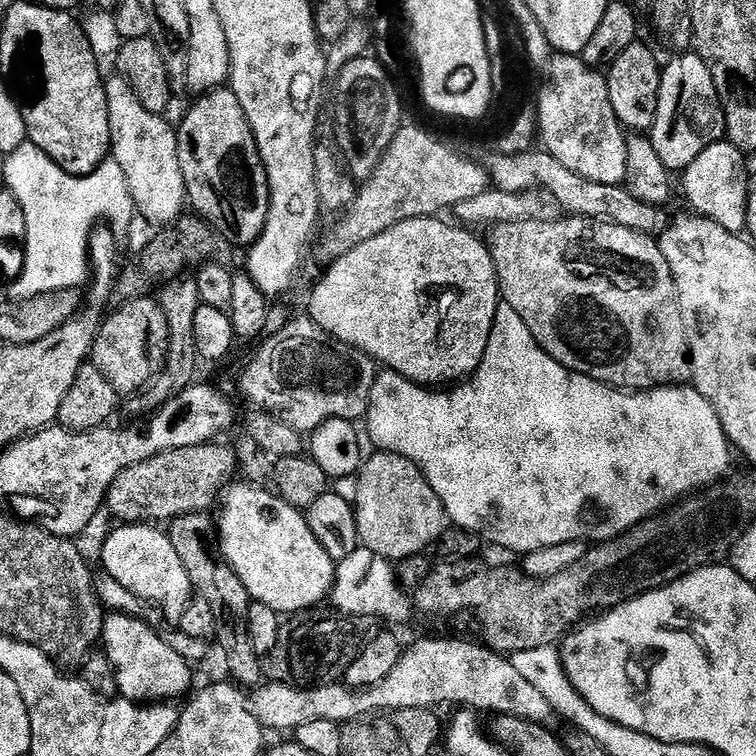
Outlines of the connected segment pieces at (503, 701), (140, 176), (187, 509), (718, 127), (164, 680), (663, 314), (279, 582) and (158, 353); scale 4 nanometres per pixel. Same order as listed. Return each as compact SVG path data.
M420 640L401 651L394 670L383 678L377 685L361 690L351 690L343 683L328 684L325 688L295 688L289 684L273 684L265 682L260 685L251 697L250 707L255 716L260 720L260 727L265 730L273 728L276 732L295 733L296 728L308 722L328 719L339 725L358 718L369 716L371 712L389 712L390 710L410 710L411 708L439 709L439 704L460 704L465 709L477 714L496 712L497 717L513 716L529 720L535 724L547 725L548 719L553 719L554 713L546 697L514 670L511 659L507 655L494 652L491 648L484 647L481 643L470 644L466 640Z
M119 74L110 77L104 89L110 110L110 156L118 162L118 166L122 166L122 174L126 174L133 209L139 219L141 216L152 224L160 224L156 226L175 224L186 208L182 166L178 166L176 128L168 125L164 116L150 114L150 110L138 102L128 83Z
M220 442L163 451L146 462L127 467L111 484L105 505L124 524L162 524L180 516L202 514L215 505L218 493L235 477L237 470L235 451Z
M692 50L673 56L676 57L669 64L665 63L660 73L658 114L650 139L654 150L658 150L658 158L662 158L669 172L680 174L690 166L690 162L694 162L694 158L698 158L698 154L702 154L702 150L706 150L706 146L725 139L726 133L724 107L706 62L702 62L702 58Z
M121 612L105 615L102 651L110 658L110 666L114 666L116 687L123 699L137 702L154 702L157 700L166 702L172 698L170 696L182 695L192 682L193 665L184 660L182 654L178 654L178 650L174 650L174 646L162 642L162 638L157 632L150 630L150 626L146 626L146 622L133 616L127 616Z
M568 216L552 221L518 221L513 224L498 224L491 229L491 232L492 261L496 267L496 276L500 280L503 303L509 304L518 313L518 318L522 318L522 322L530 326L530 334L534 334L538 346L542 346L542 350L546 350L546 354L550 354L554 362L586 378L594 378L598 382L609 384L611 388L621 390L684 386L691 381L692 358L688 351L688 331L684 328L682 310L676 297L676 283L659 243L653 237L634 230L626 230L626 226L618 226L610 220L591 220L585 216Z
M232 482L223 489L218 500L218 552L242 578L242 586L251 594L255 603L270 606L270 610L281 614L295 614L315 609L320 599L327 597L336 577L336 564L322 550L318 538L308 525L307 515L301 509L290 506L275 491L251 482Z
M152 298L128 300L115 310L104 317L92 343L90 362L118 394L131 394L147 388L164 366L164 355L168 353L166 316Z

